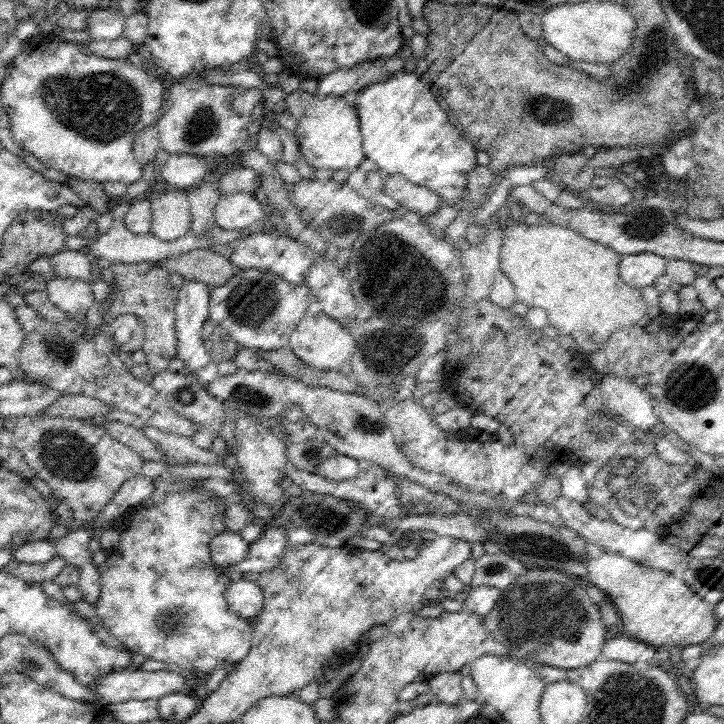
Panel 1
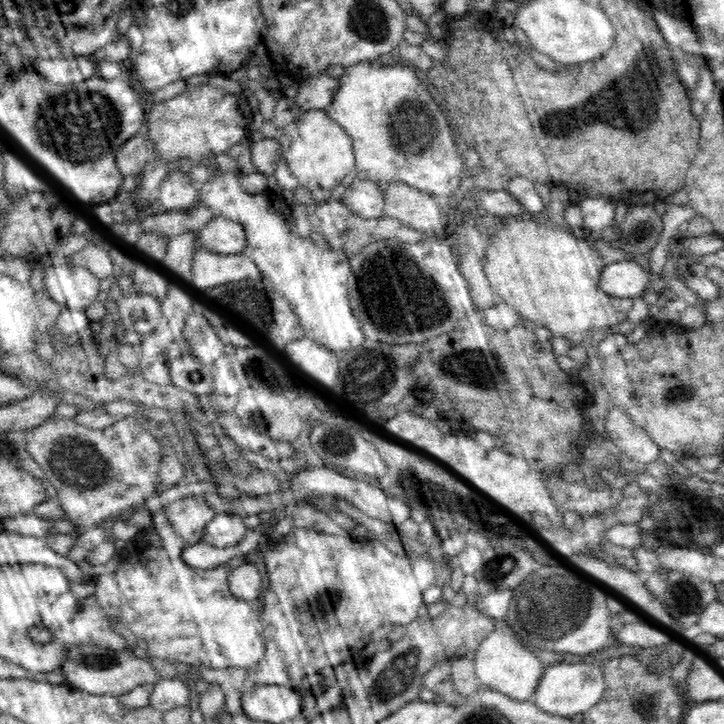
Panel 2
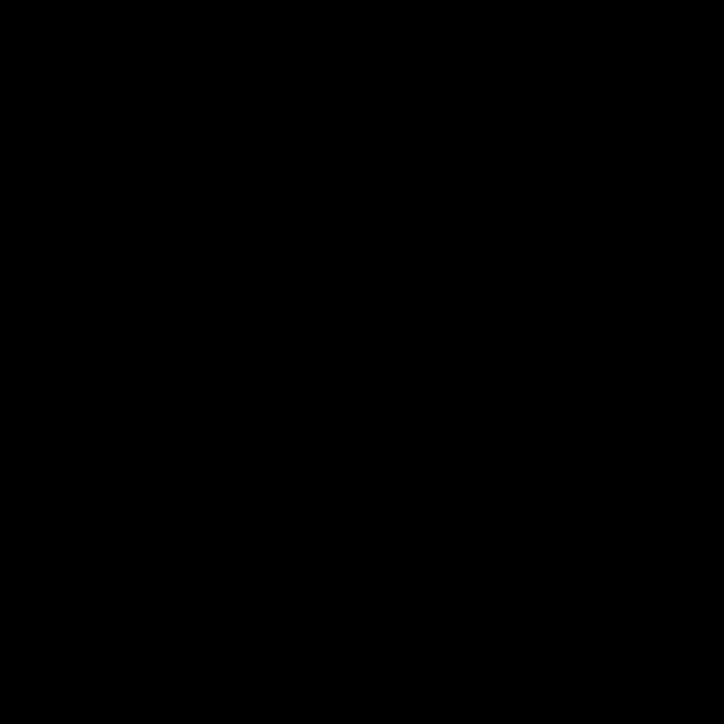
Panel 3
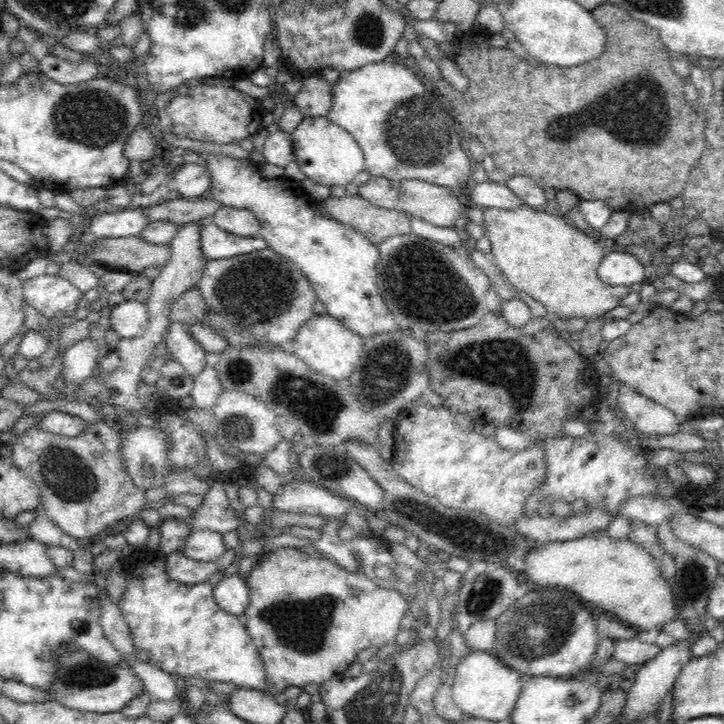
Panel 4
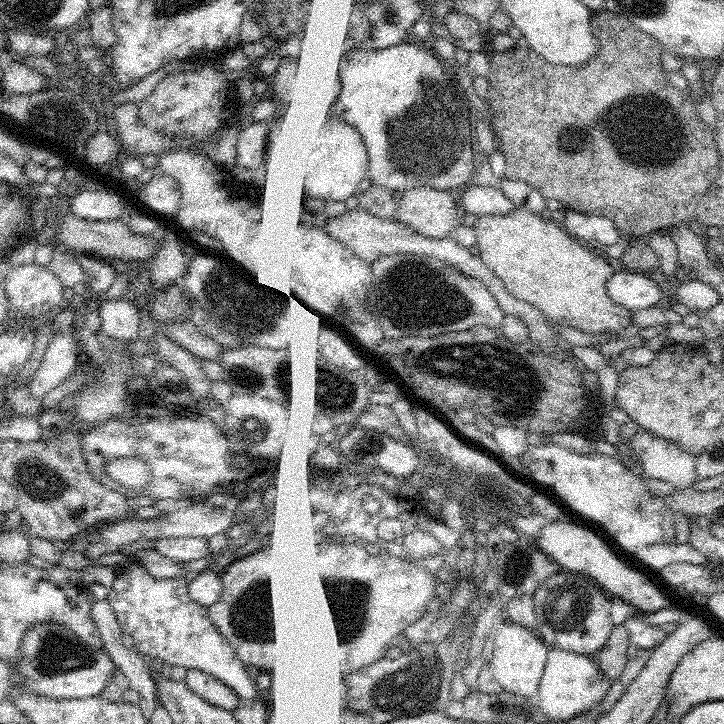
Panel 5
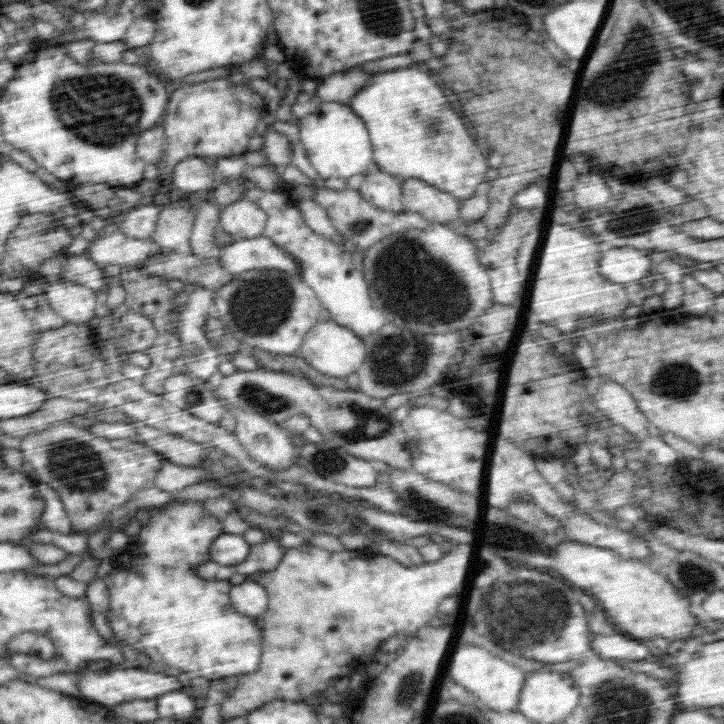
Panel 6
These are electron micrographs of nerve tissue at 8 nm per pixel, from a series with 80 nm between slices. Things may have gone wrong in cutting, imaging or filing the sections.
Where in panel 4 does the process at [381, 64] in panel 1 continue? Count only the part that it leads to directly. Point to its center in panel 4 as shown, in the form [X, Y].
[314, 99]

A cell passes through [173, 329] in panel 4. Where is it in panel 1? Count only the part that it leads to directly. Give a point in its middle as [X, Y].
[192, 310]

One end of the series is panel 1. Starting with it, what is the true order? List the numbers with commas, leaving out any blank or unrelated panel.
1, 6, 2, 4, 5

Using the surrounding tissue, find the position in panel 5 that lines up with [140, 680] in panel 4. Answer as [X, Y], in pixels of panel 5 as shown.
[122, 666]

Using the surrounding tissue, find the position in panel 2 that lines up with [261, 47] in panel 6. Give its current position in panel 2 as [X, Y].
[247, 54]

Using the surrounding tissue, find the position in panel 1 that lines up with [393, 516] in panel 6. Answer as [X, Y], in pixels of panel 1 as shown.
[380, 512]

